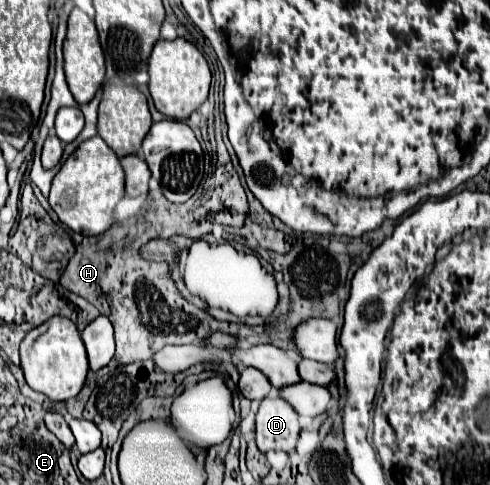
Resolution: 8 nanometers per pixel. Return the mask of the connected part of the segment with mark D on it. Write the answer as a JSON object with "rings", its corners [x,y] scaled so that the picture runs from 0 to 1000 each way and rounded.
{"rings":[[[539,821],[522,849],[522,915],[531,932],[604,924],[608,854],[576,821]]]}

